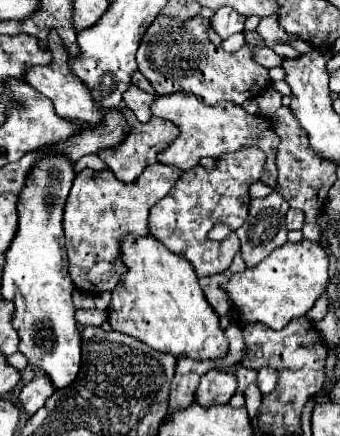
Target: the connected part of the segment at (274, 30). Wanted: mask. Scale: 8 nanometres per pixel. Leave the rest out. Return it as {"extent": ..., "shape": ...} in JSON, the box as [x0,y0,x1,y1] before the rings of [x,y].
{"extent":[257,18,299,46],"shape":[[[261,18],[259,26],[257,26],[257,32],[259,32],[259,36],[261,36],[263,42],[265,42],[263,46],[277,46],[277,44],[283,42],[283,40],[299,40],[299,36],[287,34],[287,32],[279,26],[277,18]]]}

